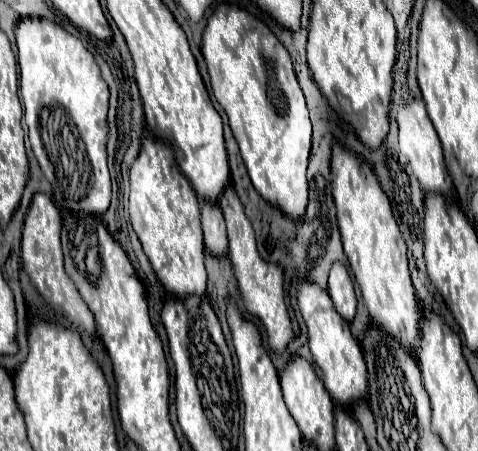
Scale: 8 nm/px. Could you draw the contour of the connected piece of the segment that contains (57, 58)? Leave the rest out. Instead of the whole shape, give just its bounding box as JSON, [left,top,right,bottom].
[16,19,110,215]

